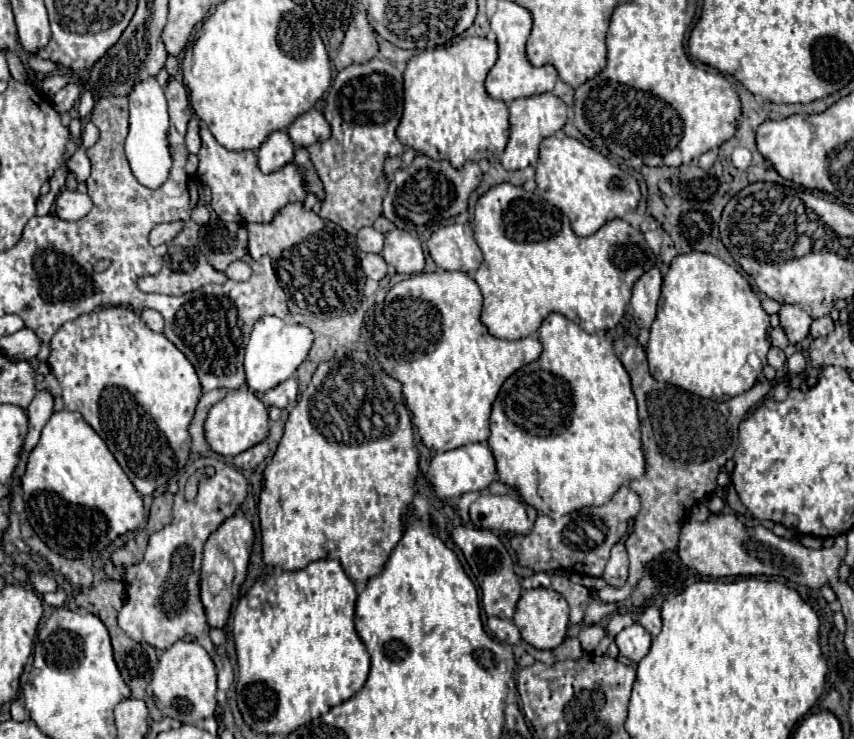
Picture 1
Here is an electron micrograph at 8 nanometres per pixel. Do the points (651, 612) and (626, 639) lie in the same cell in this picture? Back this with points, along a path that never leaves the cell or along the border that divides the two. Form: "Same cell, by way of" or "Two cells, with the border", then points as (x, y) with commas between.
Two cells, with the border (638, 623), (642, 625), (642, 627), (644, 627), (644, 629), (646, 629), (646, 631), (648, 631), (648, 633), (650, 633), (650, 635), (653, 638)

